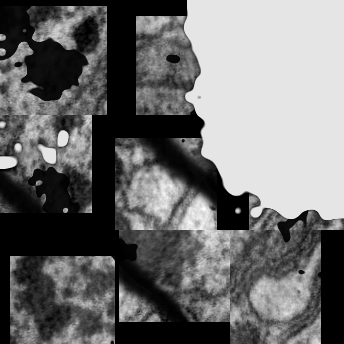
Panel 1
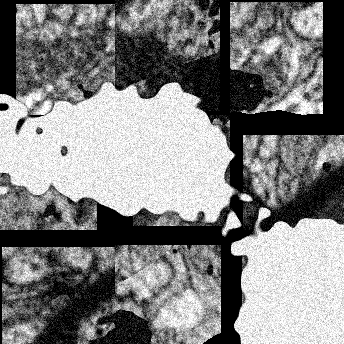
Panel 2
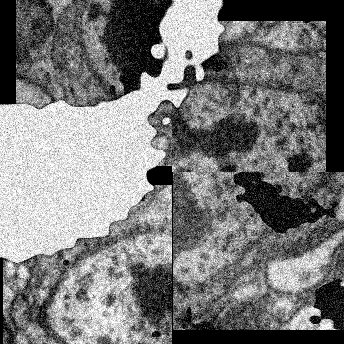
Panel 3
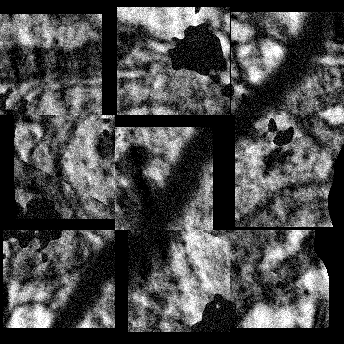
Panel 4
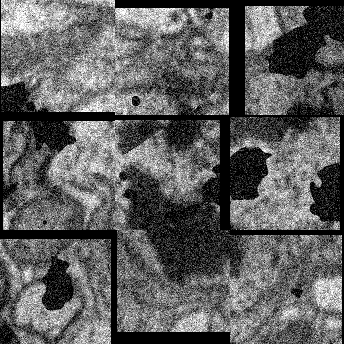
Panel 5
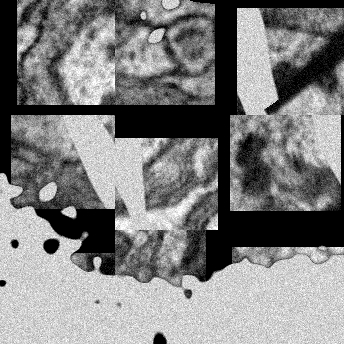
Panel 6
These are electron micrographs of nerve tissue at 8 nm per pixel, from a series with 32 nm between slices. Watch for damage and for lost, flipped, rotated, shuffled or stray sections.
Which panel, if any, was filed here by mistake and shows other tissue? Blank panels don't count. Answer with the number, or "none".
none

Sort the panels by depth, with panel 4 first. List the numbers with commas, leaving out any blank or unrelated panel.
4, 1, 6, 5, 3, 2

